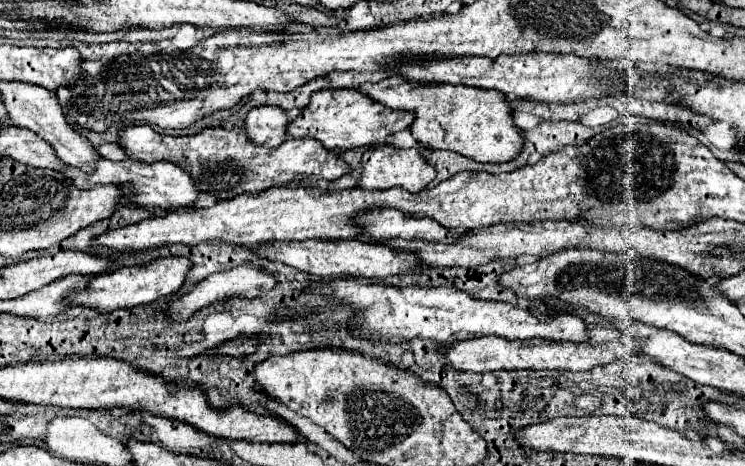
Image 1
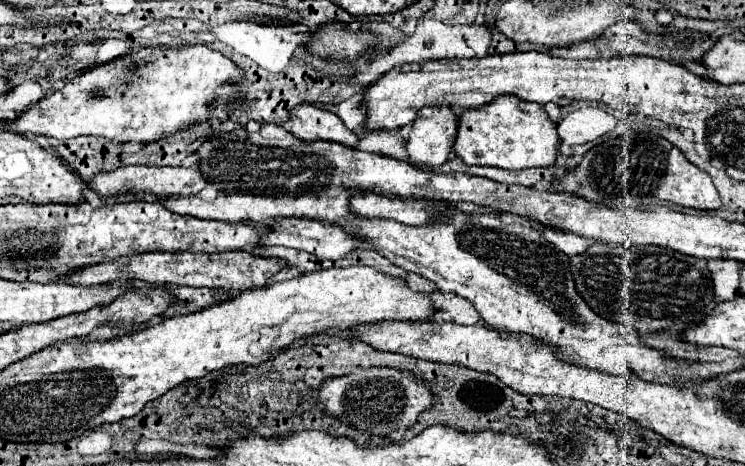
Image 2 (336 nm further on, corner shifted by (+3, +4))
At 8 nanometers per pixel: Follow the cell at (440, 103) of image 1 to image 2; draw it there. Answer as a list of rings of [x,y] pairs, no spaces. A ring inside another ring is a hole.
[[[495,97],[491,105],[479,109],[463,109],[457,117],[457,137],[453,143],[455,153],[467,165],[491,165],[503,169],[549,167],[559,153],[559,135],[555,123],[549,121],[543,105],[525,103],[517,97]]]

